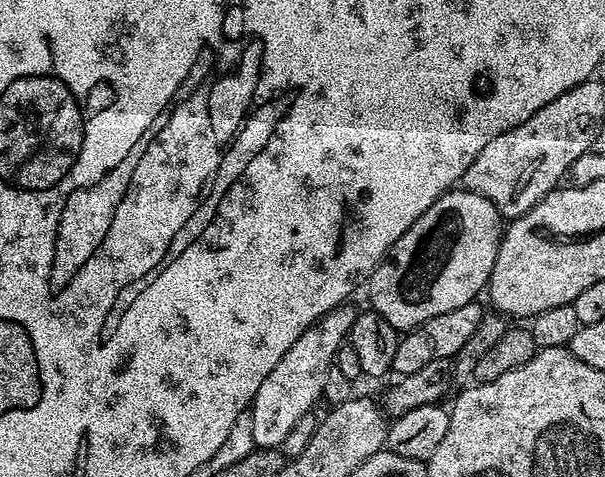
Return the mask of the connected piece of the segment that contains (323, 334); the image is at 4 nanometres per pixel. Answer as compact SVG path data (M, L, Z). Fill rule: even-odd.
M350 306L333 308L321 316L313 326L304 330L296 342L276 362L276 370L264 378L264 386L256 394L248 415L252 418L252 438L260 448L277 448L285 445L290 431L302 420L302 415L313 406L317 400L323 399L324 378L328 378L328 370L335 367L338 351L347 343L350 327L356 315Z

